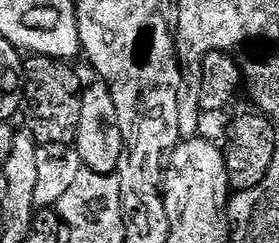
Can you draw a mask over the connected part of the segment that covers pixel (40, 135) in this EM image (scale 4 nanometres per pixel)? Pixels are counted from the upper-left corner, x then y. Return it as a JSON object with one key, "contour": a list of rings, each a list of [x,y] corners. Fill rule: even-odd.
{"contour":[[[28,56],[25,61],[25,113],[32,137],[39,143],[63,143],[74,134],[81,119],[81,84],[70,64],[51,57]]]}

